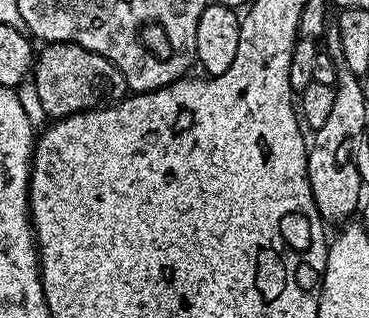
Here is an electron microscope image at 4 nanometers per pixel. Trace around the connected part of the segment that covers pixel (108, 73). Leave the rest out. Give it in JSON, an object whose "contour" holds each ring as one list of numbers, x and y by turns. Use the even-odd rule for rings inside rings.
{"contour":[[49,42,42,49,43,51,40,54,38,51,33,58,33,83,48,119,58,120,71,114,79,114,83,110,98,110,101,106,109,106,128,97,129,87,126,80,117,67,105,60,105,56,89,52,72,42]]}

